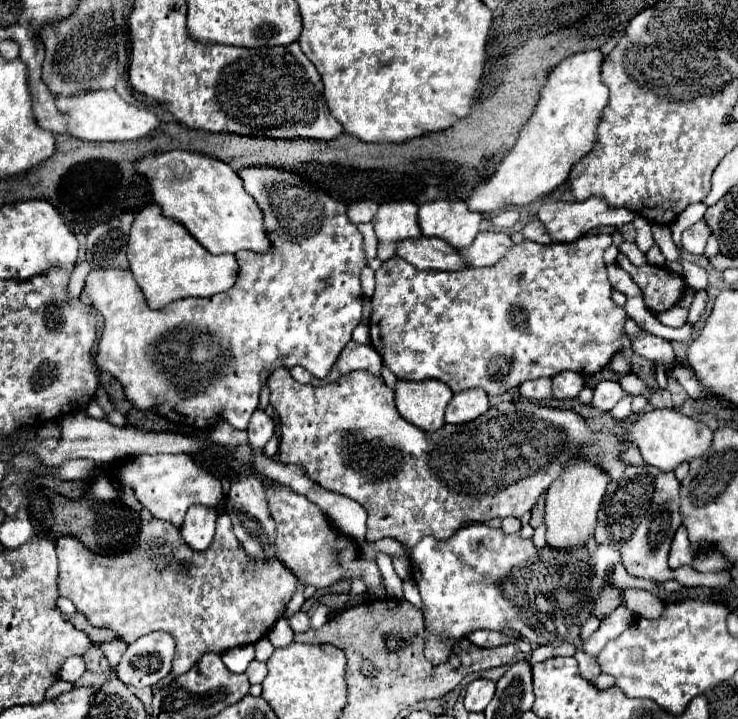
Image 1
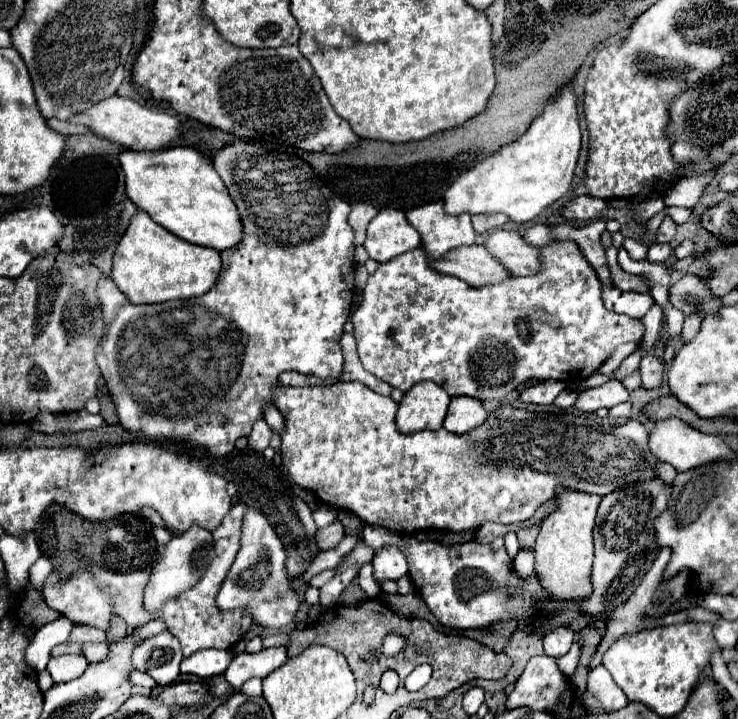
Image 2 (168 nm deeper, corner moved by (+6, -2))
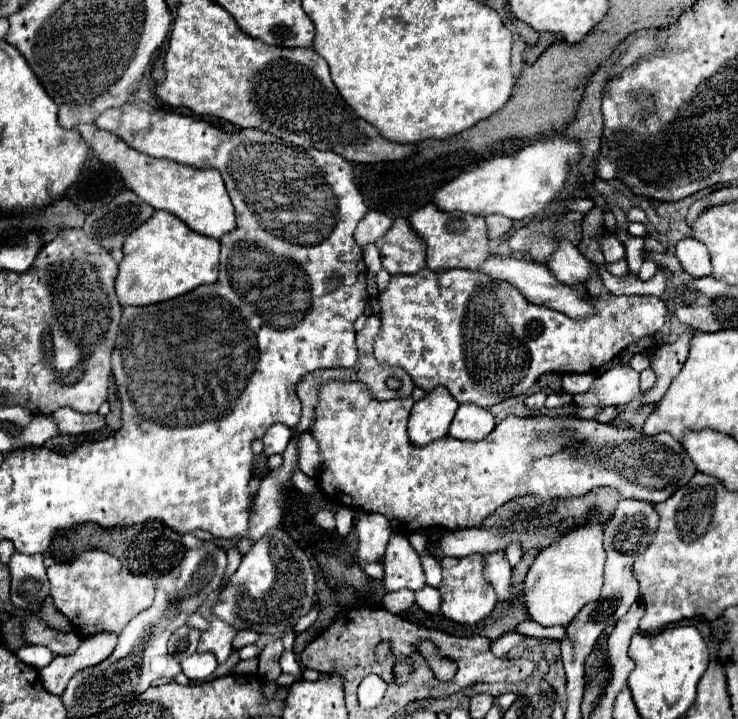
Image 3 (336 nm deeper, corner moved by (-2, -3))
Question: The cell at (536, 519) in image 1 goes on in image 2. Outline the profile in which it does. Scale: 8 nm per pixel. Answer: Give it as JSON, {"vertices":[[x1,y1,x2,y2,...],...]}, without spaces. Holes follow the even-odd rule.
{"vertices":[[536,522,536,524,530,526,530,528,520,528,520,530,516,532,520,546,522,546,522,548,532,548,534,542,536,542,536,536,538,536,539,531,540,522]]}

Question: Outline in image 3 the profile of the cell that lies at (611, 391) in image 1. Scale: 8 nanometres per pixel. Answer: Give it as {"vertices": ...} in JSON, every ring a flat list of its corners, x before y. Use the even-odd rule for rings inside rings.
{"vertices":[[614,365,612,369,600,373,586,393,574,395,574,405,578,407,624,407,640,395,640,375,628,365]]}

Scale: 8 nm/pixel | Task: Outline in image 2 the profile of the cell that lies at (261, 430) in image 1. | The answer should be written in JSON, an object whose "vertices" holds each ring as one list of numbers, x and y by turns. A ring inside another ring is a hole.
{"vertices":[[262,418,256,420,256,424,248,436,248,448,252,448,254,452,262,452,270,444,270,434,272,434,272,430,268,428,268,424]]}

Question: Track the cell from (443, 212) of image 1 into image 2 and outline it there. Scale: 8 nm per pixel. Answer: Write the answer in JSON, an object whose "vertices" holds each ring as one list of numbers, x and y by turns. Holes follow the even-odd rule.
{"vertices":[[430,202,406,212,408,222,422,236,422,248,430,258,440,258,456,246,476,242,476,232,470,214,450,216,444,212,444,202]]}

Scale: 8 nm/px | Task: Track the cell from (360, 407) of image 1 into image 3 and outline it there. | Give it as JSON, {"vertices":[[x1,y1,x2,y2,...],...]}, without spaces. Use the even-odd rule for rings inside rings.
{"vertices":[[354,381,320,385,312,435,320,443,324,459,320,473,322,491,334,497,336,503,384,515,392,527,396,519,396,525,410,529,416,529,414,525,418,525,418,529,458,529,464,525,480,525,488,513,494,513,500,505,518,495,536,495,542,501,550,501,556,497,584,495,596,487,608,485,618,489,622,497,662,503,672,495,672,491,686,485,698,471,684,447,668,433,646,435,634,427,616,427,578,417,508,415,488,437,478,443,442,437,426,447,416,447,406,435,406,423,413,405,412,397,376,401,364,385]]}

